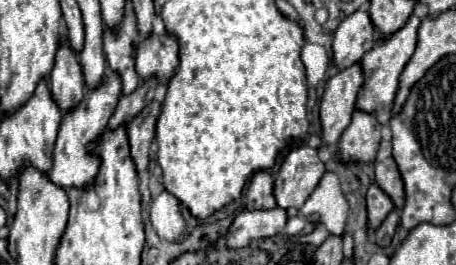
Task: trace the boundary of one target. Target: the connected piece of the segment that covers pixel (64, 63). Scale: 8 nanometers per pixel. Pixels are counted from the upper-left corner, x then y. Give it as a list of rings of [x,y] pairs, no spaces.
[[[63,46],[57,50],[55,68],[49,76],[49,88],[51,88],[51,98],[55,100],[61,112],[67,112],[67,108],[75,108],[75,104],[83,100],[85,80],[79,60],[71,48]]]

